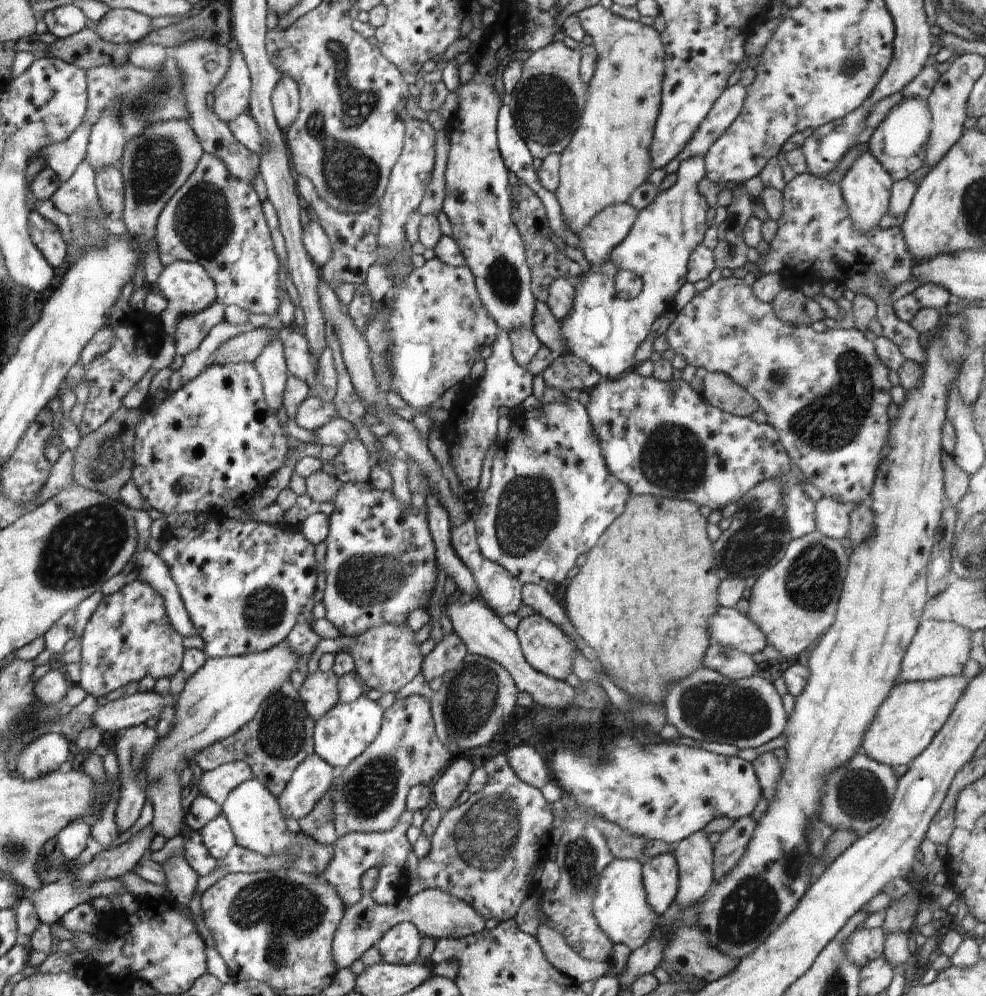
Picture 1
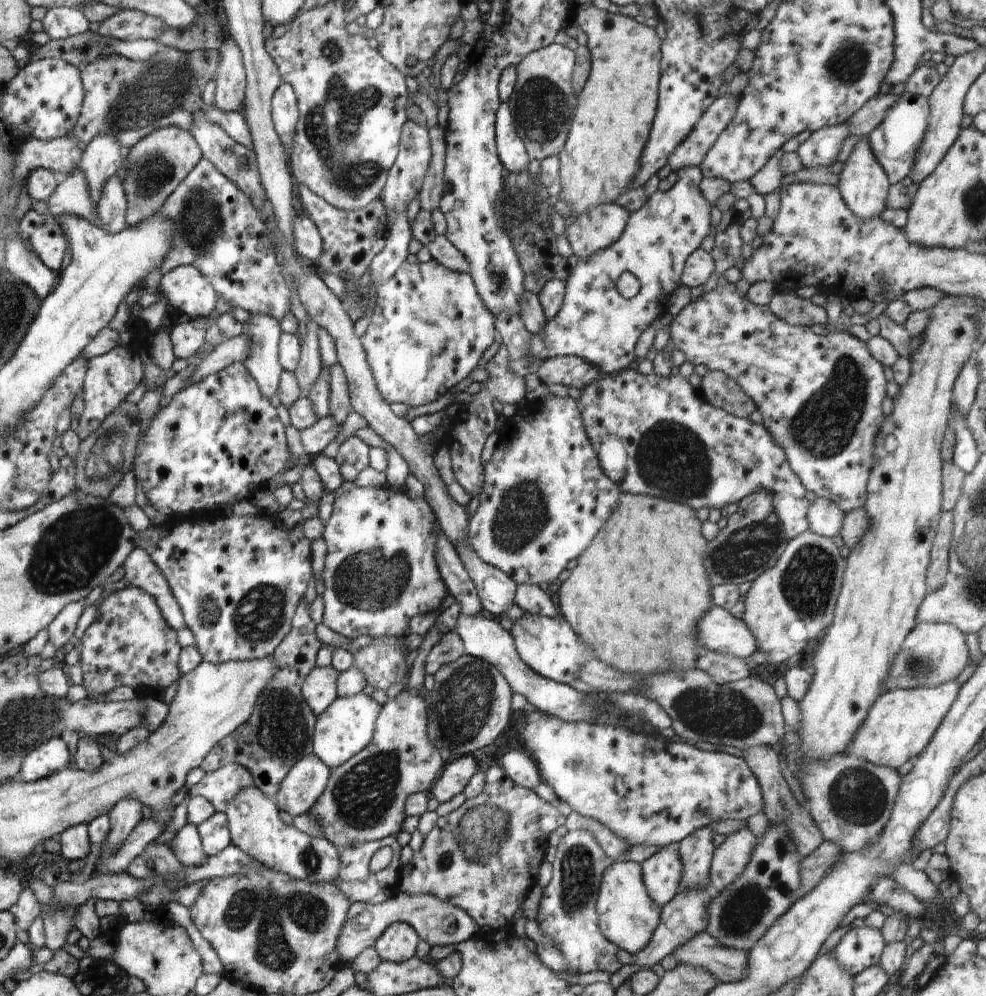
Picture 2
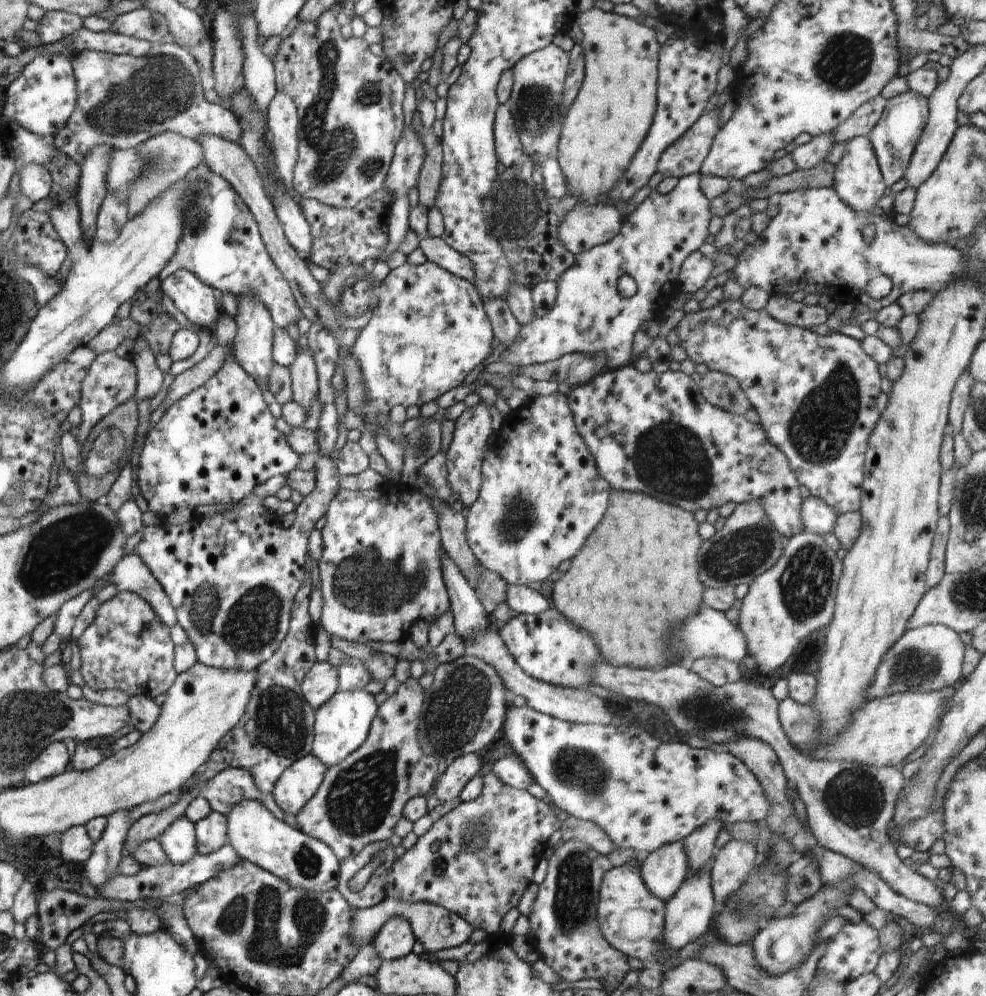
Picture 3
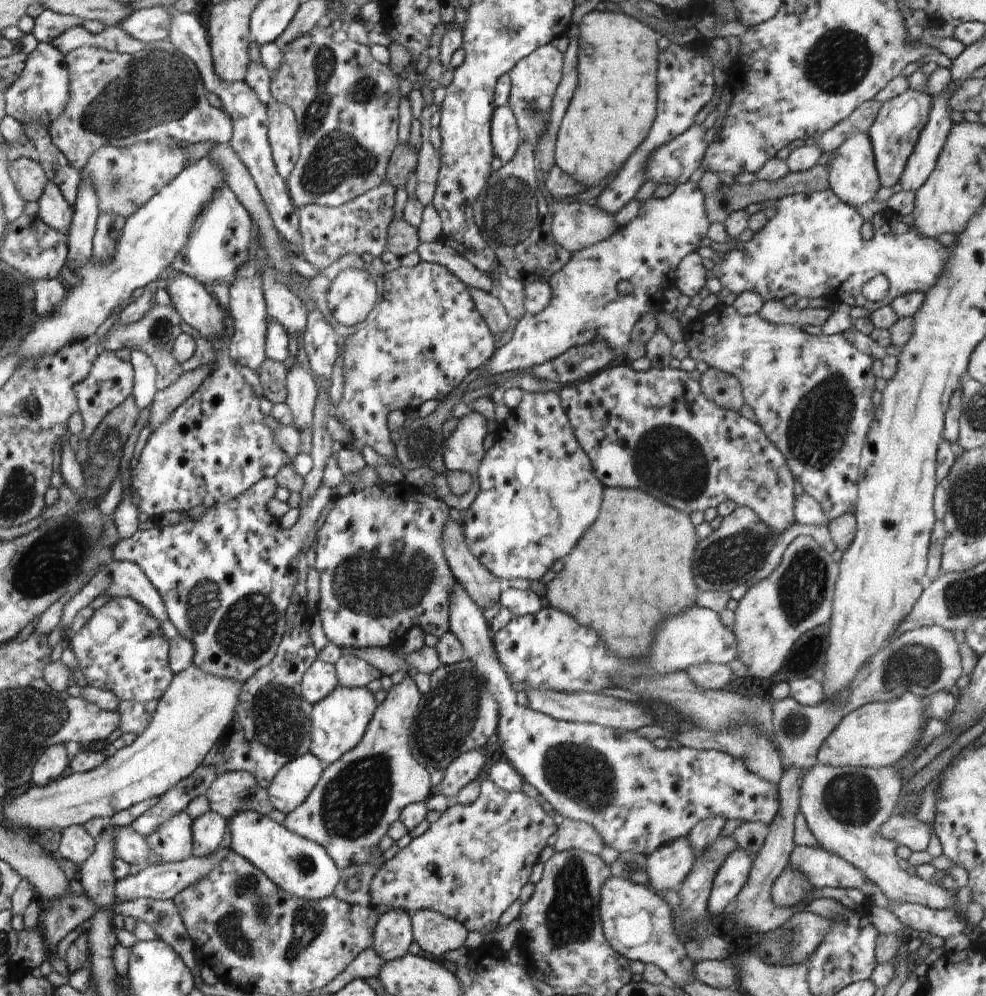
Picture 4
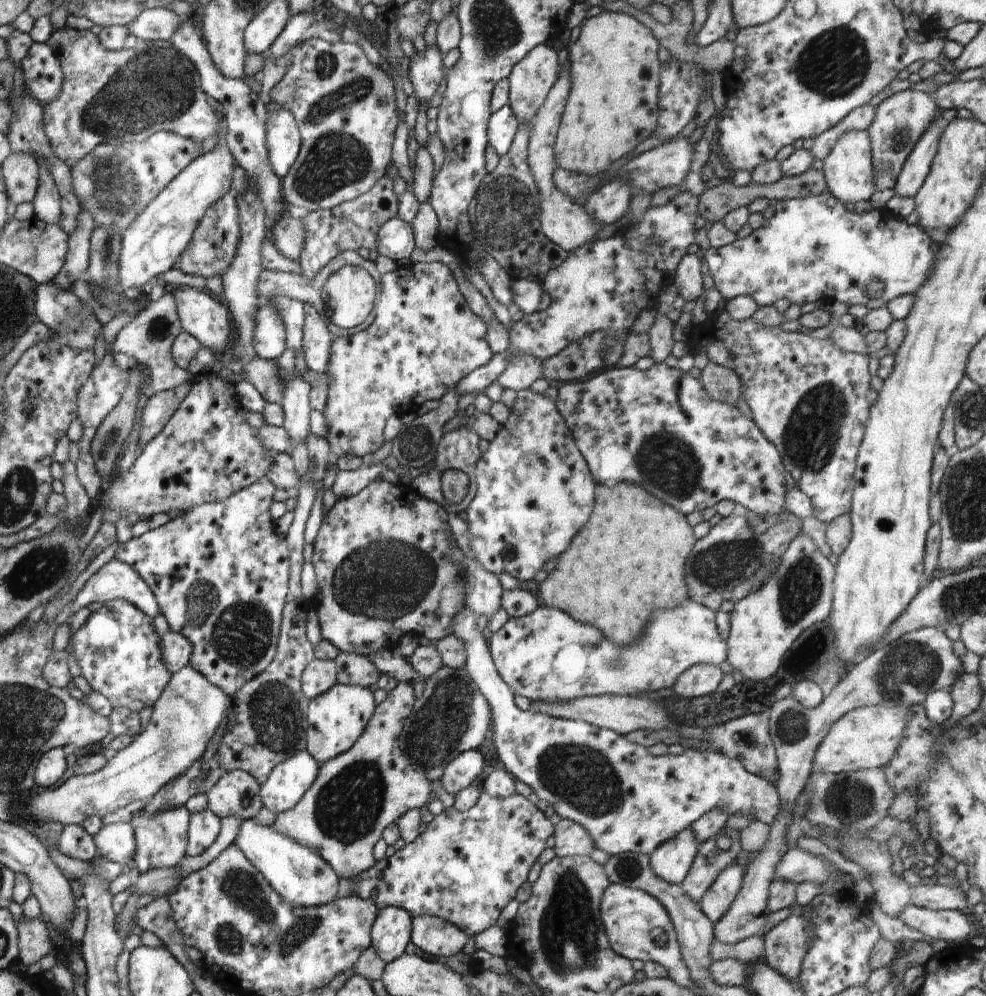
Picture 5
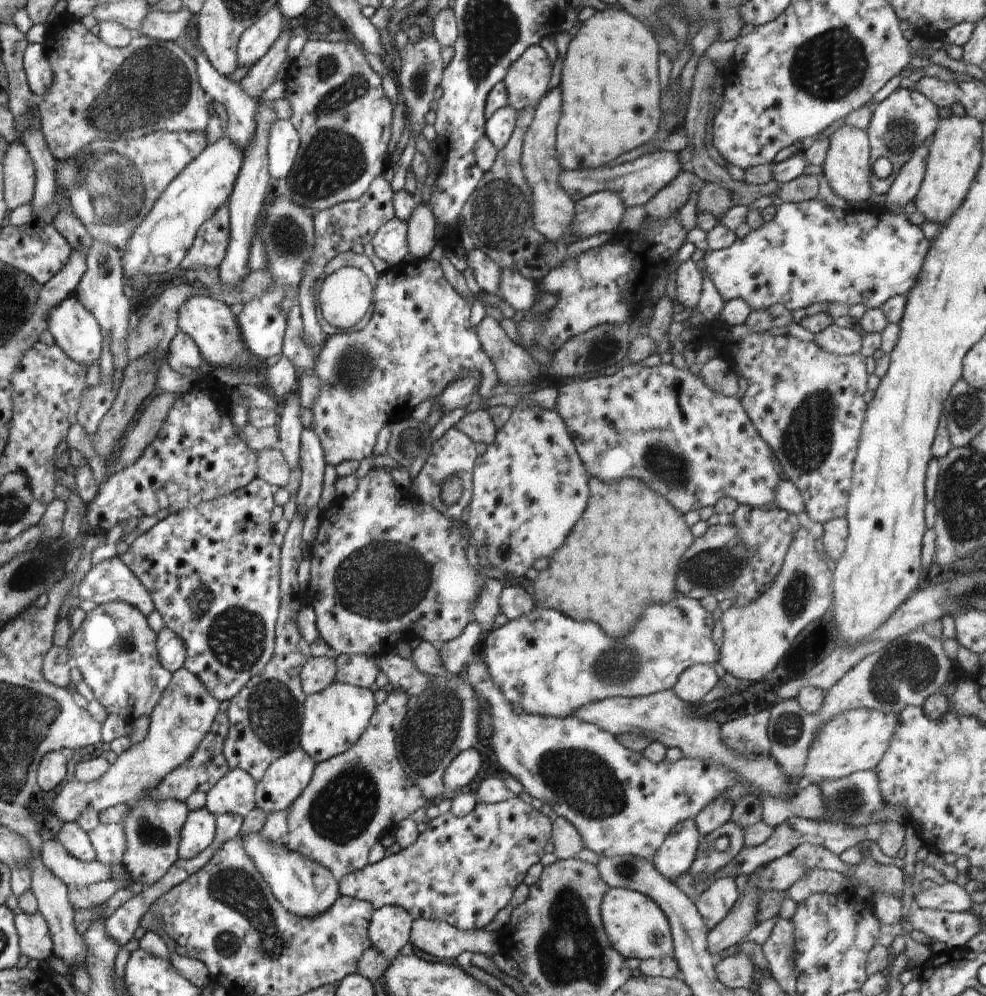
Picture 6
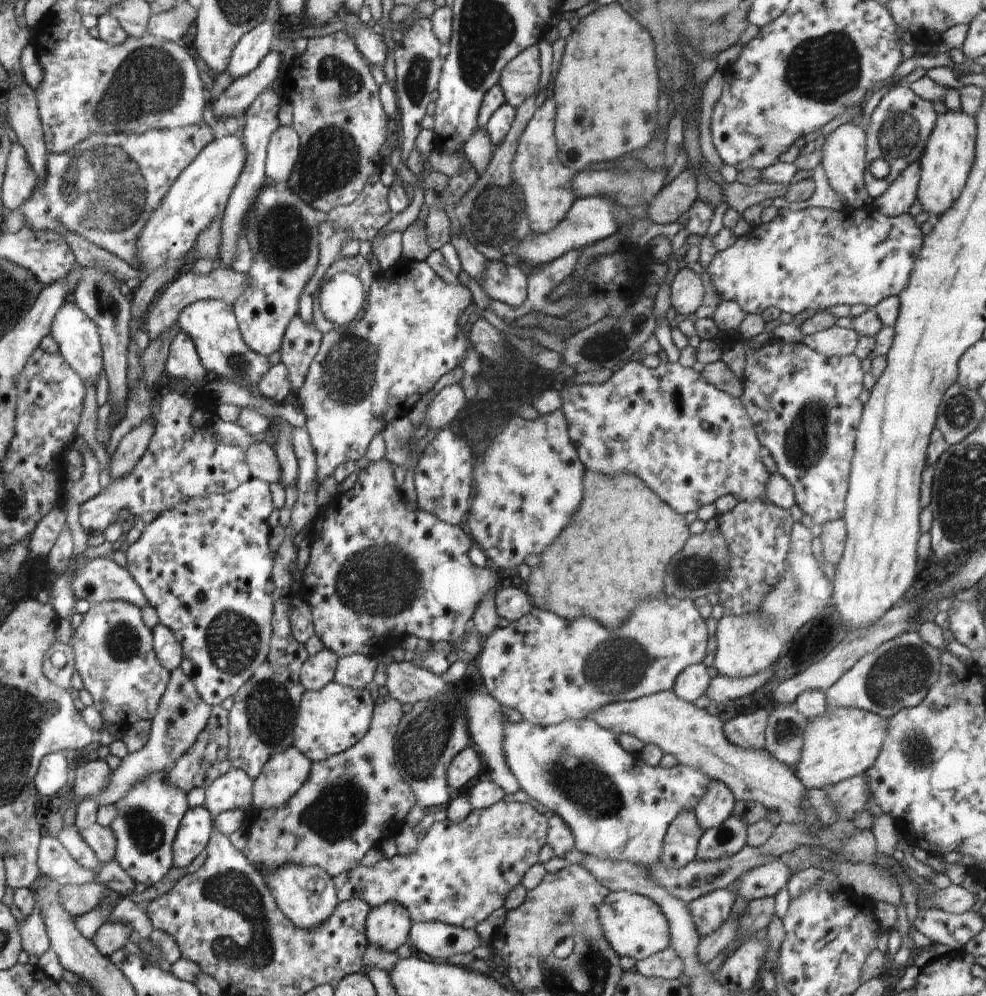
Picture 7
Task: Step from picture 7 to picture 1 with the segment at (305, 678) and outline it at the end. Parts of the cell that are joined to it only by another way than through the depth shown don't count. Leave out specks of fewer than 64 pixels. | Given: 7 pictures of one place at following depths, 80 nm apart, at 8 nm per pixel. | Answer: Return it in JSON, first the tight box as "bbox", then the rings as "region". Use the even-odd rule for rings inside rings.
{"bbox":[299,669,339,720],"region":[[[320,669],[309,673],[299,690],[309,716],[318,720],[339,702],[338,677]]]}

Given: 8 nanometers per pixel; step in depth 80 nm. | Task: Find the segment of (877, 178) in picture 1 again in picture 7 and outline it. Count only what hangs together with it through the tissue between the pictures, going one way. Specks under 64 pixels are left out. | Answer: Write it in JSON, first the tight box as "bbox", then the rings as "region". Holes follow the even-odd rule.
{"bbox":[822,123,870,209],"region":[[[845,123],[825,136],[823,144],[822,166],[828,177],[830,186],[837,192],[839,199],[847,202],[852,208],[862,209],[870,200],[865,187],[864,173],[866,172],[866,135],[861,125]]]}

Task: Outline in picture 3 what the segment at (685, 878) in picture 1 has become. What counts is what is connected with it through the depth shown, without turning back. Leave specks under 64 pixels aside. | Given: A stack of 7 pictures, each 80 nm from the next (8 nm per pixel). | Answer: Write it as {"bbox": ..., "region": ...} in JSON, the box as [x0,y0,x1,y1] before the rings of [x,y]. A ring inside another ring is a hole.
{"bbox":[685,820,723,872],"region":[[[709,820],[685,838],[685,853],[691,864],[691,872],[701,869],[706,863],[711,863],[710,860],[716,852],[715,842],[723,826],[719,820]]]}

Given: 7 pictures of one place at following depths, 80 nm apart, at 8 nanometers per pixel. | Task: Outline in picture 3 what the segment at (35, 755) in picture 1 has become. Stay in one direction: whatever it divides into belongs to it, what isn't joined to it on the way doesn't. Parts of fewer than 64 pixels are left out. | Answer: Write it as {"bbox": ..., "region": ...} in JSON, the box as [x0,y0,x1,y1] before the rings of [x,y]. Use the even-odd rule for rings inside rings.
{"bbox":[26,741,68,783],"region":[[[56,741],[50,747],[45,748],[32,764],[28,765],[26,770],[26,783],[39,783],[46,779],[62,774],[68,766],[68,750],[63,741]]]}

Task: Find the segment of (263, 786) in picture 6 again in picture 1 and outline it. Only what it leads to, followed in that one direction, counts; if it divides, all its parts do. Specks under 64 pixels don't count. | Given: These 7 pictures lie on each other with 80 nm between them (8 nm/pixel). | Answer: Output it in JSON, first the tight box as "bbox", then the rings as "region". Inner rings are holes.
{"bbox":[278,755,333,820],"region":[[[318,755],[307,756],[278,796],[284,817],[300,820],[312,815],[315,804],[333,784],[333,766]]]}

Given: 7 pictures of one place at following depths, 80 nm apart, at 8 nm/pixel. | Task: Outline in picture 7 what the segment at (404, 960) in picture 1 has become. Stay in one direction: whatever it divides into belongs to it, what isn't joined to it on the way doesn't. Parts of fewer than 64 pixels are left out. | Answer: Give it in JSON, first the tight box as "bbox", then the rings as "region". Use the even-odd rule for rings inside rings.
{"bbox":[366,902,413,952],"region":[[[388,902],[371,908],[366,925],[367,939],[374,946],[394,952],[408,940],[408,930],[413,924],[404,905]]]}

